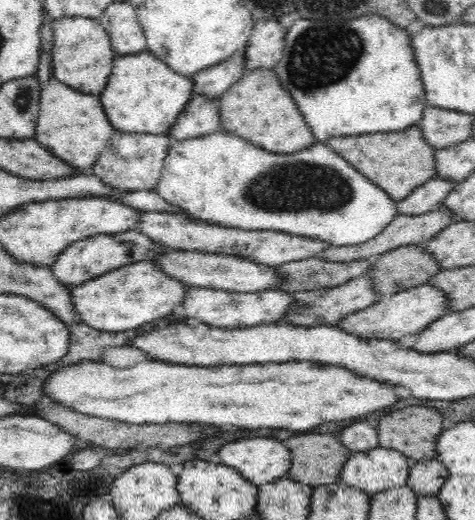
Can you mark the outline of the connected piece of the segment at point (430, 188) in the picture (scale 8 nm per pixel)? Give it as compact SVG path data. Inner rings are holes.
M434 176L425 184L412 190L411 194L397 203L397 214L418 215L432 211L439 205L443 205L443 200L447 194L455 188L456 182Z

